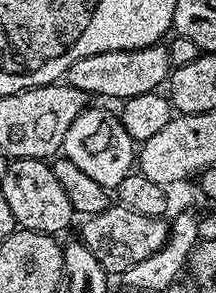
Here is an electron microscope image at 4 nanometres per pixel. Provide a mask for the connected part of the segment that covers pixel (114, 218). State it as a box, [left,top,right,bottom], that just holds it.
[80,203,170,275]

